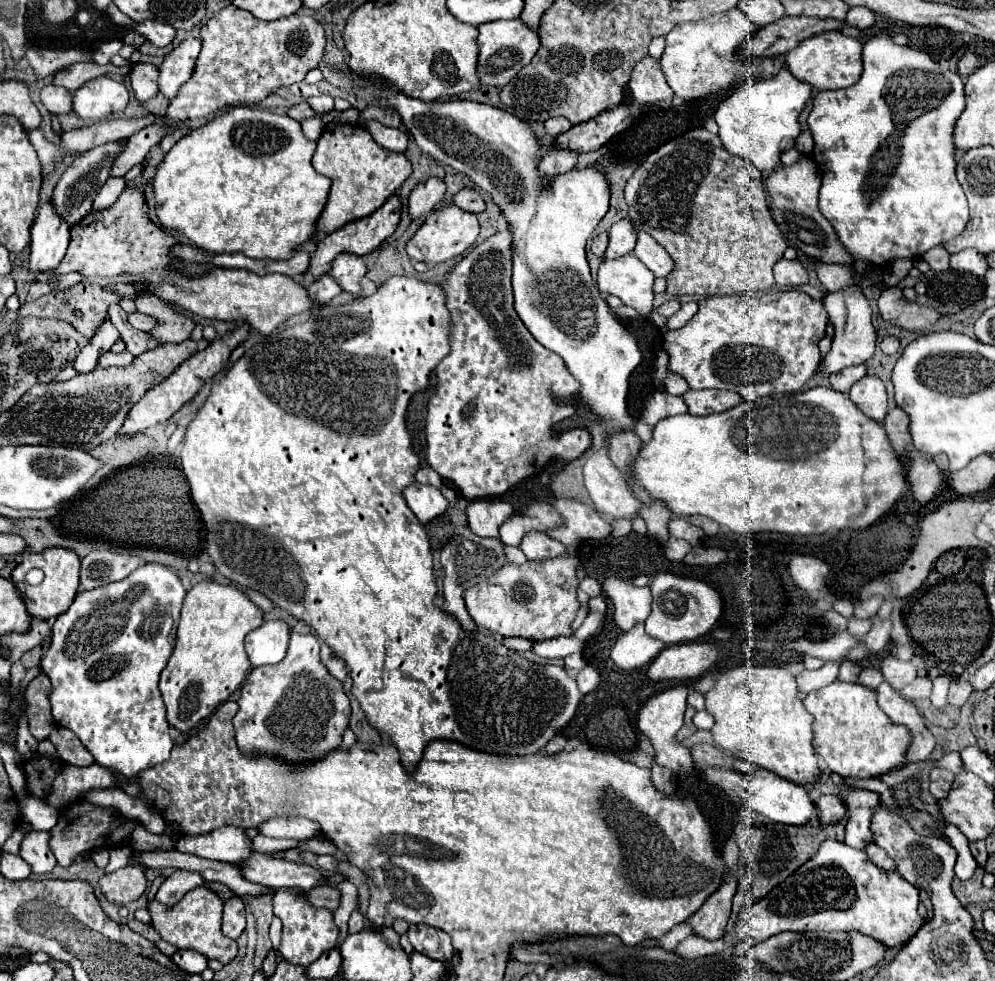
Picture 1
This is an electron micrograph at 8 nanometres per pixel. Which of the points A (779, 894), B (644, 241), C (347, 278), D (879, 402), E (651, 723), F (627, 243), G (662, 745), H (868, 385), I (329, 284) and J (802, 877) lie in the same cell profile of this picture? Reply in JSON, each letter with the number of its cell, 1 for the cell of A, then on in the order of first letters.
{"A":1,"B":2,"C":3,"D":4,"E":5,"F":6,"G":5,"H":4,"I":7,"J":1}

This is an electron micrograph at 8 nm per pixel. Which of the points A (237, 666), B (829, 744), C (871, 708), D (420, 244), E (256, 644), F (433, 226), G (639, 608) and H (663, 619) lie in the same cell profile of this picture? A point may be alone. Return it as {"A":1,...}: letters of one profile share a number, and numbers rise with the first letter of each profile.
{"A":1,"B":2,"C":2,"D":3,"E":4,"F":3,"G":5,"H":6}

